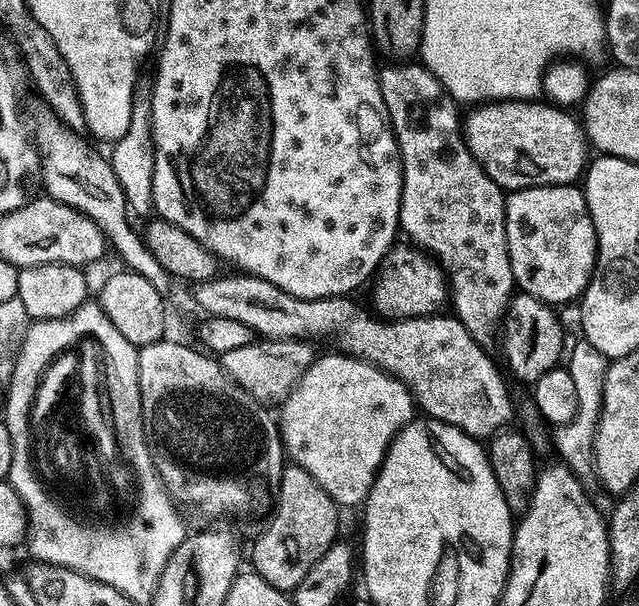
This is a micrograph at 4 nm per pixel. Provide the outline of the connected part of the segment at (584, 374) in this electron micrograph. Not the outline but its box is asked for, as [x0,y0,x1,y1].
[553,339,606,475]

